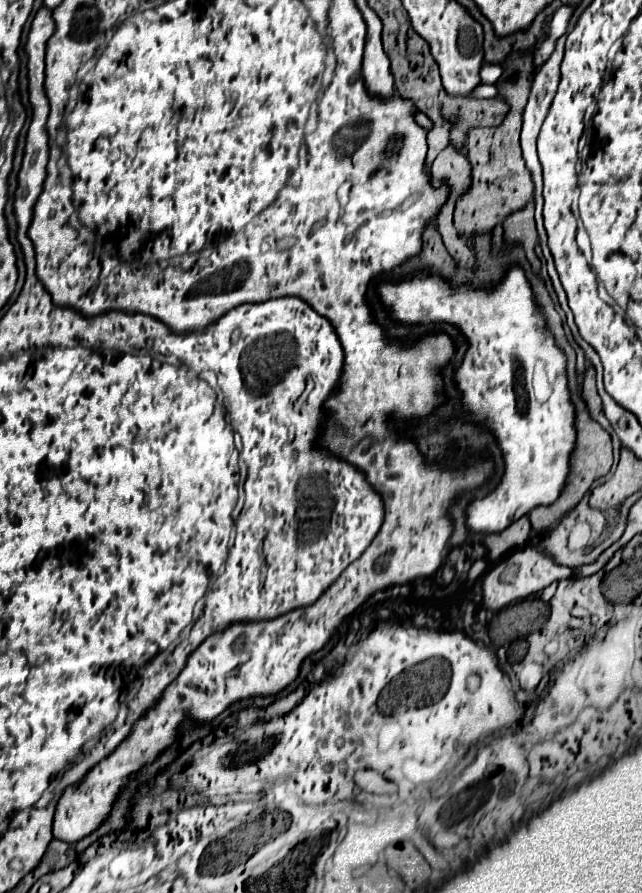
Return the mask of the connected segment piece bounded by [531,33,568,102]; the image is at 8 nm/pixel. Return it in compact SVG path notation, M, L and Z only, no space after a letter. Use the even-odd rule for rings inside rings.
M567 33L562 35L557 44L555 44L555 50L551 54L551 58L537 70L535 78L533 78L533 88L531 88L531 94L533 92L547 92L551 102L555 98L555 92L557 92L557 84L559 84L559 64L564 57L565 42L567 38Z

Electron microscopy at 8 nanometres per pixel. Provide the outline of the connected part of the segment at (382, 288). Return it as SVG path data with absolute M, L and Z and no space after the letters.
M513 266L505 276L505 282L491 292L471 288L449 288L439 276L419 272L403 282L381 282L377 288L383 304L391 310L391 316L405 322L419 322L431 326L433 320L447 320L457 324L469 340L469 350L463 364L457 370L457 382L463 392L463 406L475 422L487 424L497 436L501 452L505 456L505 474L501 484L483 500L475 500L467 508L466 526L473 533L497 533L507 528L517 516L529 514L535 504L553 504L567 478L567 460L575 442L573 408L569 402L565 356L555 346L551 332L545 326L545 318L535 306L531 286L521 268Z

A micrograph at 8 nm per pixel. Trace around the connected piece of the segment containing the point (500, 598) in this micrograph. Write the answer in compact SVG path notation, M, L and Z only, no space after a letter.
M525 546L525 548L511 552L489 574L485 574L485 578L483 578L483 602L491 610L501 610L503 606L507 606L509 602L513 602L517 598L525 598L533 592L547 588L555 580L573 578L573 576L589 576L593 572L597 572L597 560L593 564L585 564L579 568L567 568L567 566L555 564L547 554L543 554L531 546Z

